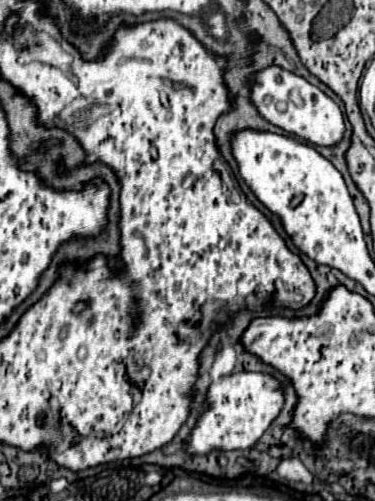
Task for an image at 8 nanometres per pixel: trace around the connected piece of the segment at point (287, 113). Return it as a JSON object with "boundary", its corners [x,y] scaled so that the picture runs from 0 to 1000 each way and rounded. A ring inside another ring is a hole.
{"boundary":[[[749,134],[709,138],[688,150],[677,174],[672,174],[672,202],[688,214],[688,226],[720,242],[725,250],[757,257],[773,269],[789,269],[795,277],[853,289],[853,293],[891,293],[917,277],[923,246],[907,214],[864,190],[848,174],[827,170],[816,158],[795,154]],[[736,154],[736,158],[725,158]]]}

